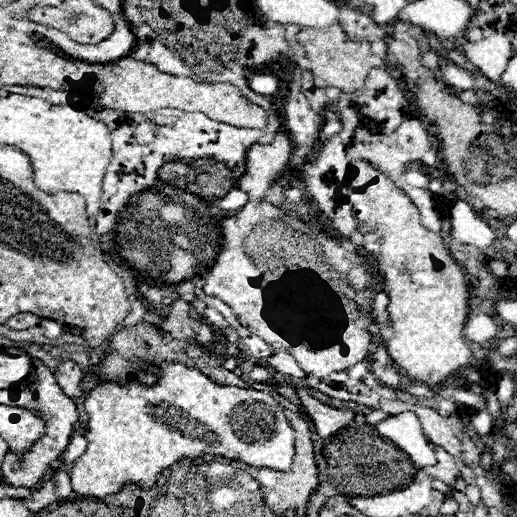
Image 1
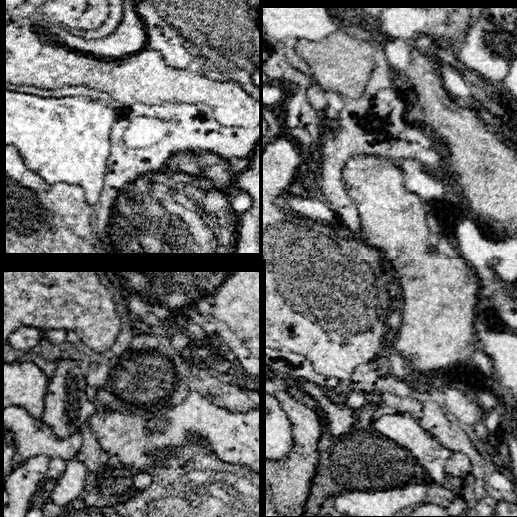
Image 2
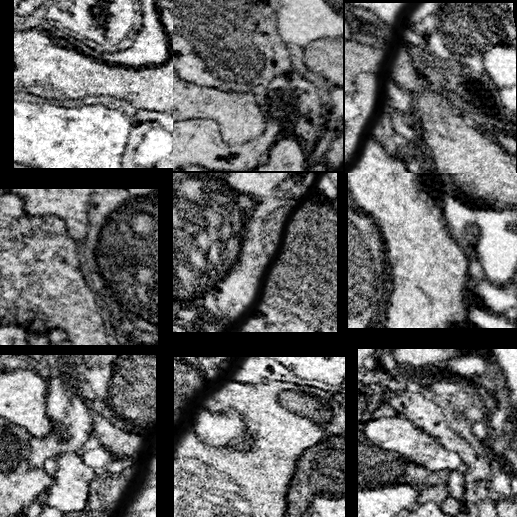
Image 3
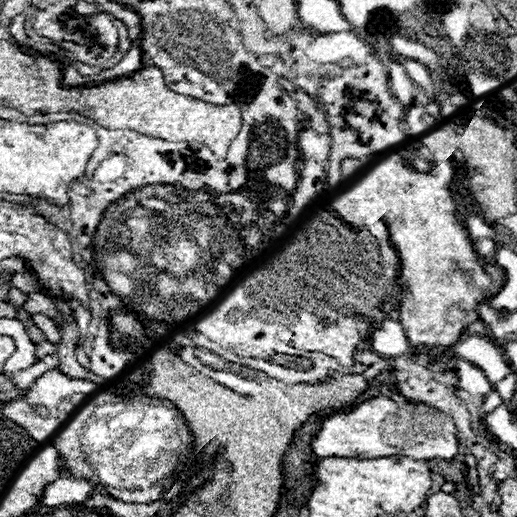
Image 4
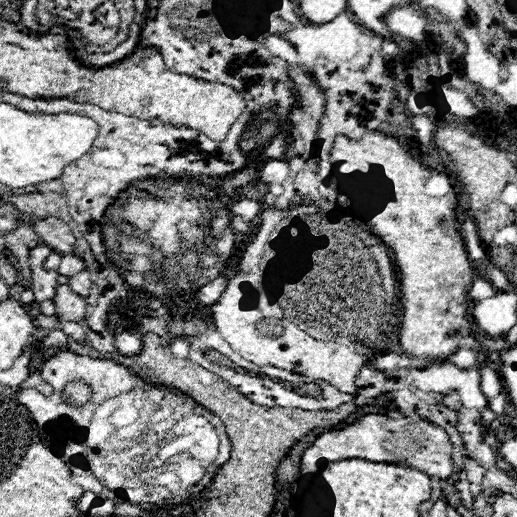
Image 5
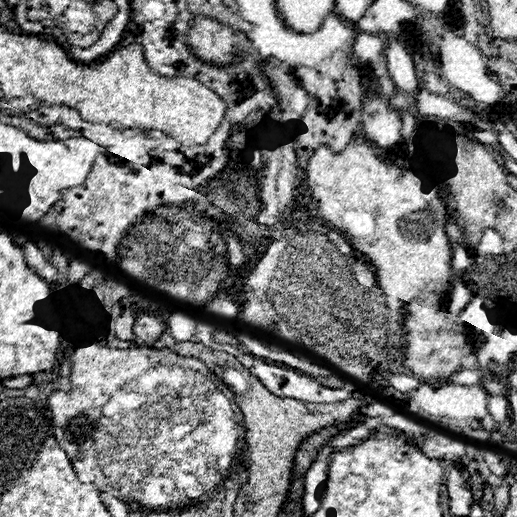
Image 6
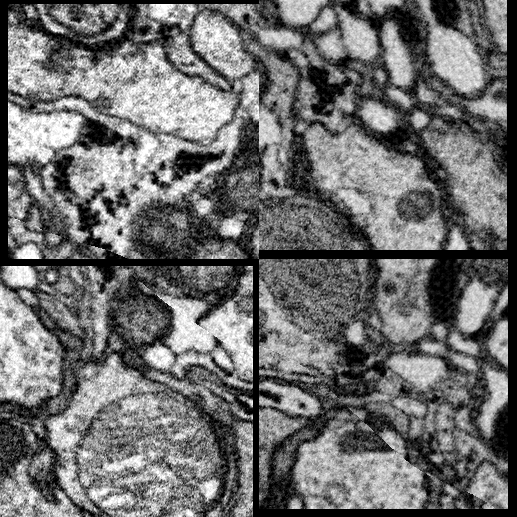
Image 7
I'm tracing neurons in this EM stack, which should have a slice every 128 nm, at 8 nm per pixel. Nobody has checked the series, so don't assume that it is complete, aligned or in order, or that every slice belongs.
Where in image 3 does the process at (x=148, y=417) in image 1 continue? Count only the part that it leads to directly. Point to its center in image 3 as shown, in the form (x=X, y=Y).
(x=213, y=429)

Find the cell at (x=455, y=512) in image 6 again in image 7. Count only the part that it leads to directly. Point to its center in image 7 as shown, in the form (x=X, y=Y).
(x=363, y=483)

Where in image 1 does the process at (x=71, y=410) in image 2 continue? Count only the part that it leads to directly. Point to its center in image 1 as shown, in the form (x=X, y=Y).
(x=68, y=374)

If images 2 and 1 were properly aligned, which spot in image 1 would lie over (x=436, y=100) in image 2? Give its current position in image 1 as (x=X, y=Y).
(x=432, y=93)

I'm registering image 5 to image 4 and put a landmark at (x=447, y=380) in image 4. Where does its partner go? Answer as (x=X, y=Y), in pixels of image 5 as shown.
(x=443, y=395)

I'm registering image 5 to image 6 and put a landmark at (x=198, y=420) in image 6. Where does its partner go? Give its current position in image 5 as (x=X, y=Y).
(x=177, y=433)

